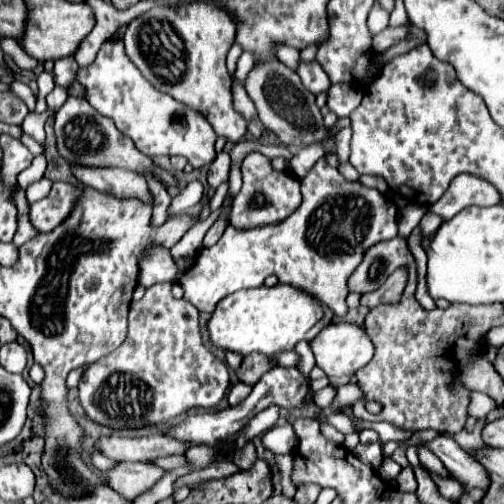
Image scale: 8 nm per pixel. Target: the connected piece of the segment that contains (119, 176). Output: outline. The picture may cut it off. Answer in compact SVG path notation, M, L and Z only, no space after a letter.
M71 166L71 172L85 186L113 192L115 196L137 196L153 204L153 196L149 194L145 180L135 172L127 172L123 168L79 168L79 166Z

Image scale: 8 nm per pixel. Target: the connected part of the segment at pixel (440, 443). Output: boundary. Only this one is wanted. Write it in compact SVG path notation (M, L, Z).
M437 436L431 442L421 442L421 446L427 446L443 464L447 470L451 470L463 484L467 486L477 486L477 488L487 488L487 472L485 468L475 462L453 438L449 436Z

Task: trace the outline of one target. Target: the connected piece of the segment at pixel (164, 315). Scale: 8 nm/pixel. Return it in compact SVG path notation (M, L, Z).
M155 284L147 288L139 302L129 310L127 338L115 352L87 366L79 382L79 402L87 416L103 426L111 428L139 428L145 424L169 422L171 418L185 414L189 408L207 406L213 408L221 402L229 388L229 372L205 344L199 332L199 312L185 300L171 296L171 284Z

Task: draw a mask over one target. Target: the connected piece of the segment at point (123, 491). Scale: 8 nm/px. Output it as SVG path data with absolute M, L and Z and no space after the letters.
M119 462L103 472L107 480L111 478L111 488L121 496L127 496L127 500L135 500L139 494L147 492L163 474L165 470L143 462Z

